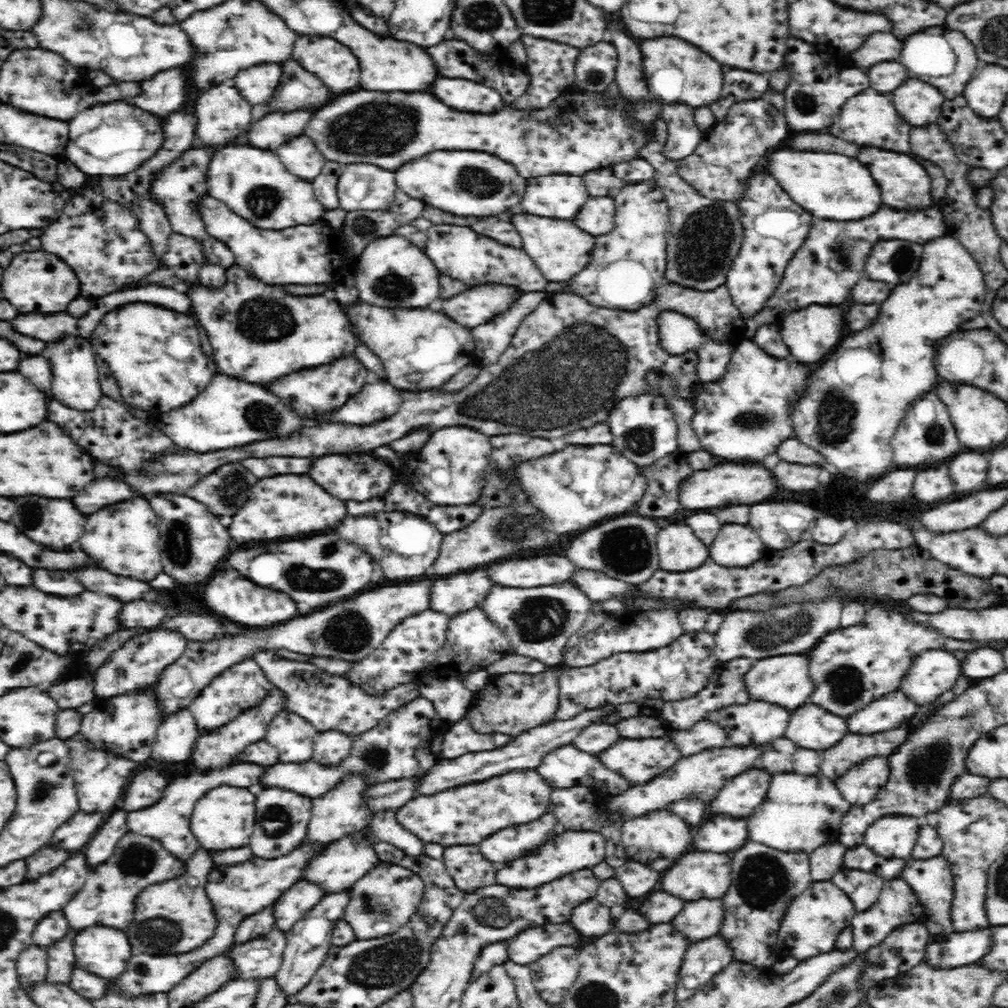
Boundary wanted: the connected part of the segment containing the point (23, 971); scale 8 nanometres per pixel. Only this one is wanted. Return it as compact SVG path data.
M30 945L17 962L17 979L26 995L30 994L38 984L47 982L46 948Z

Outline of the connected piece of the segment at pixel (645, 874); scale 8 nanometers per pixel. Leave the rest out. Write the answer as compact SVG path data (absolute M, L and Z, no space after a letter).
M628 862L616 870L616 880L624 886L628 896L640 898L640 896L646 896L652 890L656 890L660 874L642 864Z

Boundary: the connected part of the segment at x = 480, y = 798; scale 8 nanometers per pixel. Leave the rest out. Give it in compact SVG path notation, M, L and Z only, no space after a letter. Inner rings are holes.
M534 770L510 772L486 782L456 786L436 794L417 795L397 810L397 820L425 844L437 843L445 849L478 845L498 830L528 824L550 812L552 786Z

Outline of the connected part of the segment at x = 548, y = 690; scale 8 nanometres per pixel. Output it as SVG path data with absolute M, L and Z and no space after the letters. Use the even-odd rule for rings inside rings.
M544 670L540 674L518 674L518 672L508 672L502 676L491 677L489 683L480 691L474 692L474 700L467 714L470 716L470 722L476 726L476 730L480 732L496 732L500 730L502 734L520 734L522 730L534 728L538 724L544 724L548 720L554 718L554 714L560 708L560 686L558 686L558 678L560 678L560 670Z

